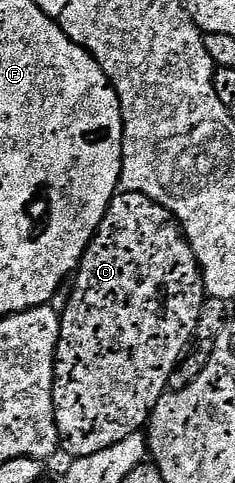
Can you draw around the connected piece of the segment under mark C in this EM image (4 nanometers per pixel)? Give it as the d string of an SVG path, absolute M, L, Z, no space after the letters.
M123 199L113 200L106 210L74 273L70 296L62 308L52 401L60 448L68 458L98 454L147 425L154 406L168 392L170 374L189 351L198 318L206 307L196 259L180 230L155 220L139 208L139 203Z

